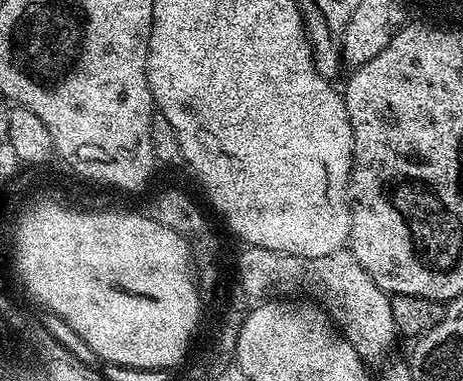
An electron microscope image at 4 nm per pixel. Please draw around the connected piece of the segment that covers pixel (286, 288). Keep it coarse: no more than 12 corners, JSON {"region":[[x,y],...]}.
{"region":[[348,250],[245,253],[241,292],[305,292],[366,362],[399,340],[390,293]]}

